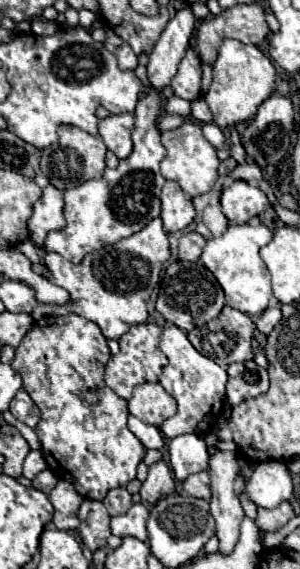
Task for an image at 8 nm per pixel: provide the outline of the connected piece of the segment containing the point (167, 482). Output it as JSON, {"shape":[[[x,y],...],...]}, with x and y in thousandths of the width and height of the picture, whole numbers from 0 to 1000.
{"shape":[[[527,810],[500,821],[493,842],[473,849],[467,873],[480,884],[520,888],[540,873],[567,870],[580,859],[587,859],[587,849],[580,849],[573,828],[560,824],[560,817],[547,810]]]}

